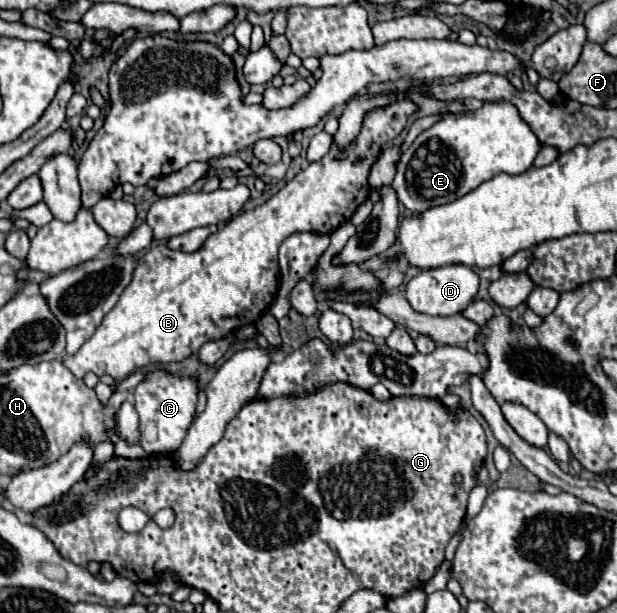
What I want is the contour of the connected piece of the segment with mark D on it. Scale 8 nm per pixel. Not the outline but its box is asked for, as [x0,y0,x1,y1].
[405,265,479,317]

